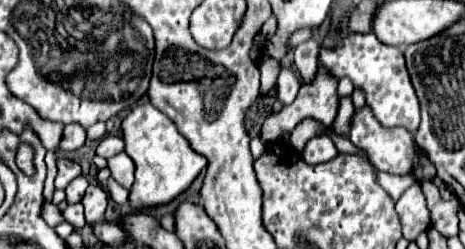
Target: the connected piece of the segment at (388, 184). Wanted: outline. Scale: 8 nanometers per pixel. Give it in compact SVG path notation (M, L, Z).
M376 169L376 181L392 197L392 201L398 201L400 193L404 193L404 189L408 185L412 185L414 179L416 177L410 175L410 173L408 175L388 175L388 173L382 173L382 171Z

